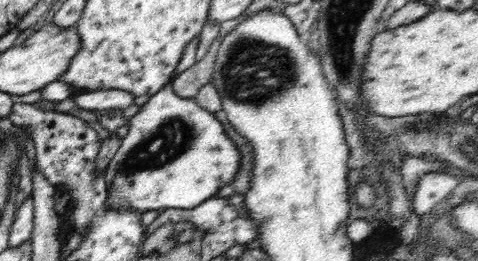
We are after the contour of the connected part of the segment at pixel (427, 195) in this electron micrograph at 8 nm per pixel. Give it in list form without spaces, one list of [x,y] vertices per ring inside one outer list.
[[[442,172],[422,173],[416,181],[409,196],[412,211],[420,217],[432,209],[434,203],[438,203],[447,193],[452,191],[458,182],[460,176],[448,175]]]

